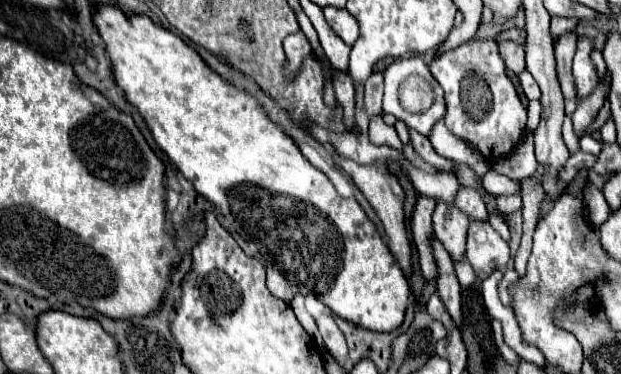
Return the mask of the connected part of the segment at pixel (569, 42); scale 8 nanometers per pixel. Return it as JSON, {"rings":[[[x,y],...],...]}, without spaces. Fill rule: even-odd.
{"rings":[[[576,29],[562,33],[556,41],[554,41],[554,57],[556,57],[556,71],[558,71],[558,79],[560,79],[560,87],[564,97],[574,99],[574,83],[570,83],[570,63],[576,51],[576,43],[578,43],[578,33]]]}

